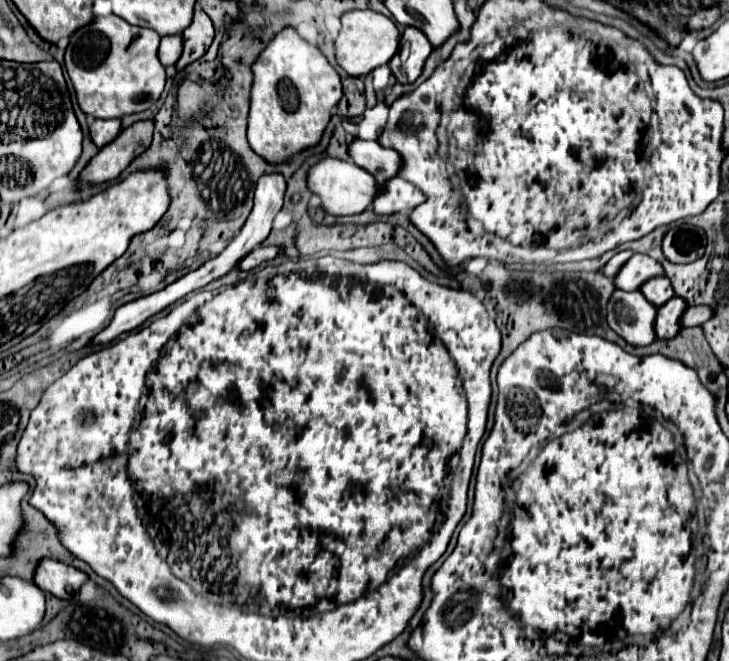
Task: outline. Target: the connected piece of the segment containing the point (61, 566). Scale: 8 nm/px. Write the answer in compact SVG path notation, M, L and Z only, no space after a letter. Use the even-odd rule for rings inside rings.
M42 558L34 570L34 584L40 590L44 590L44 592L48 590L56 598L64 598L64 600L72 598L84 580L88 580L88 576L84 572L80 572L74 566L68 566L64 562L50 560L50 558Z

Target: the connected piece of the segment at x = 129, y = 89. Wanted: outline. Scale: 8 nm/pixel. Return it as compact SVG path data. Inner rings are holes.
M114 14L106 18L96 18L90 26L84 26L82 30L74 32L66 48L66 72L76 90L76 100L80 110L86 116L102 118L102 120L122 118L128 114L148 110L160 98L166 84L164 66L158 62L158 56L156 56L158 44L160 44L160 36L154 30L132 26Z

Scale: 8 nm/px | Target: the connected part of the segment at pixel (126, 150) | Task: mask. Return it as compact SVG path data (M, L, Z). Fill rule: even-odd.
M154 120L136 122L130 128L122 130L110 144L106 144L82 170L80 180L90 184L102 184L114 180L138 154L142 154L154 132Z

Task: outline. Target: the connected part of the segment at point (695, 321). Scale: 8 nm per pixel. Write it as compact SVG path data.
M692 306L692 308L684 310L684 314L680 318L680 326L684 326L684 328L700 326L708 318L710 318L710 310L706 310L706 306Z

